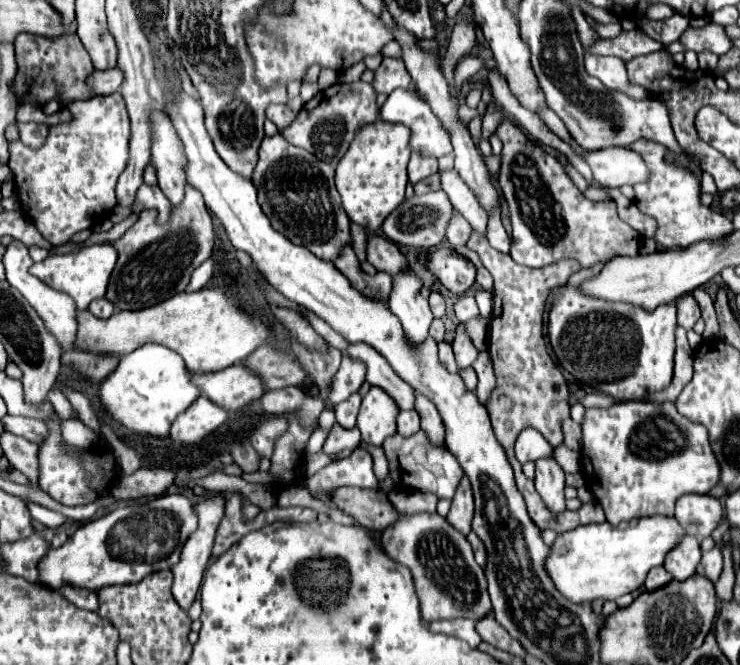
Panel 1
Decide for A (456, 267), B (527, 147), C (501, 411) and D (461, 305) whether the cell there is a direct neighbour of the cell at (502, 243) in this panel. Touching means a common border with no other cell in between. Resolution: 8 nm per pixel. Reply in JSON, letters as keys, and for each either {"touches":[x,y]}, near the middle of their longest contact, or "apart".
{"A":"apart","B":{"touches":[510,245]},"C":{"touches":[495,248]},"D":"apart"}

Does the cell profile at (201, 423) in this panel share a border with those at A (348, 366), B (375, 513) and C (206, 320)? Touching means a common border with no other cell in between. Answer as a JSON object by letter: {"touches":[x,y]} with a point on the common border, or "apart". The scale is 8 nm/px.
{"A":"apart","B":"apart","C":"apart"}

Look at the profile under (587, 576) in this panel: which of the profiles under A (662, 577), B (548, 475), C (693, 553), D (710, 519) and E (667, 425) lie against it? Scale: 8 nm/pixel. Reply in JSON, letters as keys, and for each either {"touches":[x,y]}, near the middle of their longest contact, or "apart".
{"A":{"touches":[649,571]},"B":"apart","C":{"touches":[672,548]},"D":{"touches":[680,525]},"E":{"touches":[639,517]}}

